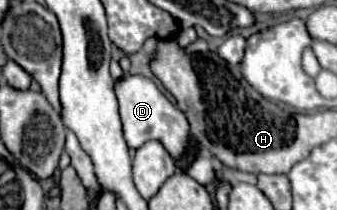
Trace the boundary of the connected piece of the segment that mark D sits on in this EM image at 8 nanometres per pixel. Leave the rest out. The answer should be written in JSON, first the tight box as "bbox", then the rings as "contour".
{"bbox":[114,74,190,158],"contour":[[[128,74],[116,80],[114,84],[116,98],[120,104],[120,120],[124,128],[124,138],[130,148],[138,148],[148,140],[158,140],[164,144],[164,148],[170,152],[172,158],[180,158],[184,154],[186,144],[190,142],[190,130],[188,130],[188,120],[184,114],[172,104],[150,78],[138,76],[138,74]]]}

